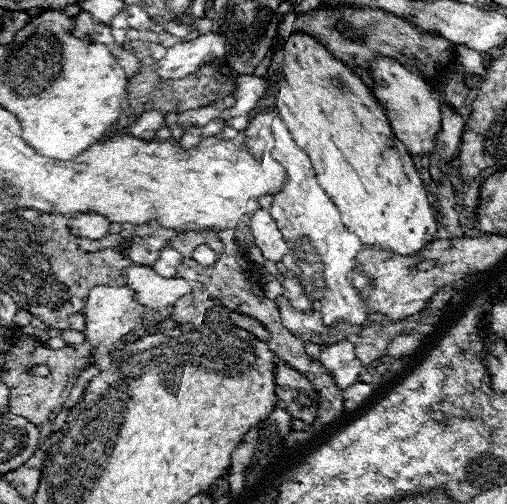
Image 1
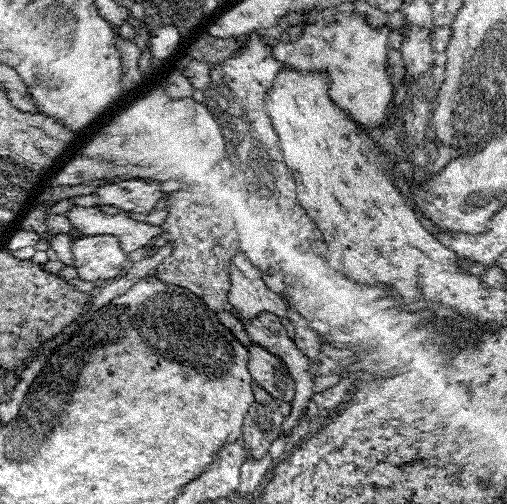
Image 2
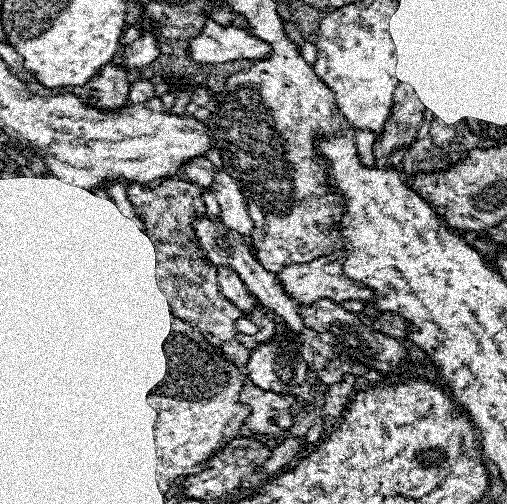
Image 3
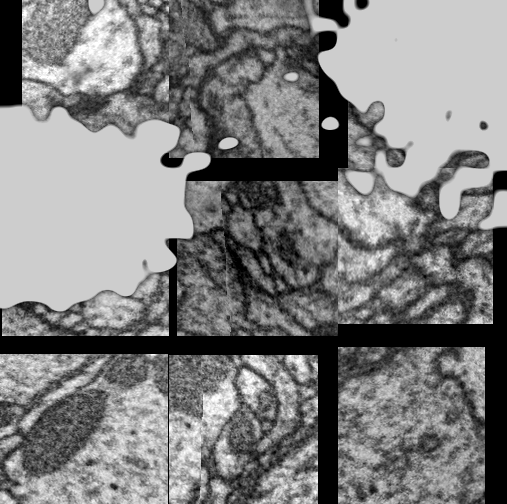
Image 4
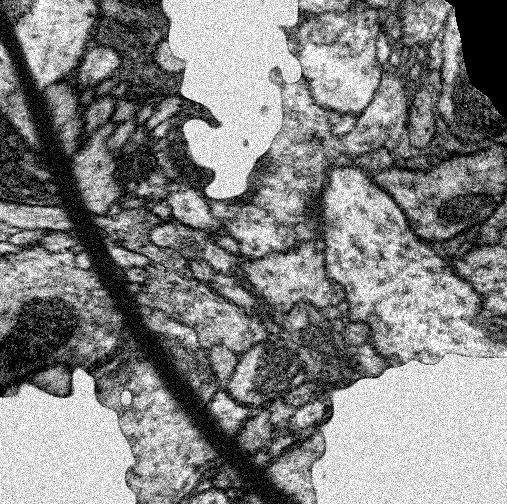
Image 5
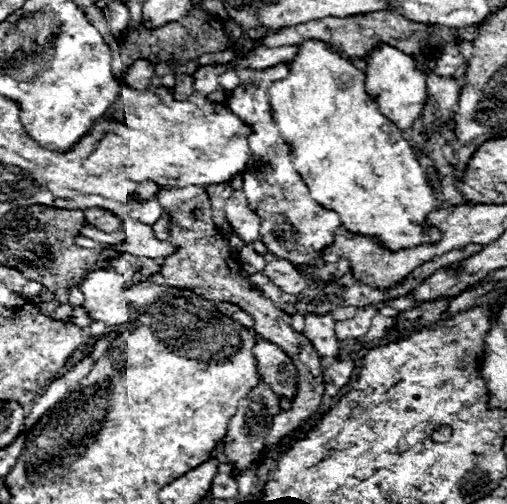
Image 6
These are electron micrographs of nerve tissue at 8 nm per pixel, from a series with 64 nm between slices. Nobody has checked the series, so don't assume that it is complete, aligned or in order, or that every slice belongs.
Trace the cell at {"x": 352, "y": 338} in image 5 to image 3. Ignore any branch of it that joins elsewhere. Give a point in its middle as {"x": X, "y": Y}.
{"x": 391, "y": 324}

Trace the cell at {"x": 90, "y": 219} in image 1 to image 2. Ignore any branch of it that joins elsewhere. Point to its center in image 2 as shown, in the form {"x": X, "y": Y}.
{"x": 139, "y": 196}

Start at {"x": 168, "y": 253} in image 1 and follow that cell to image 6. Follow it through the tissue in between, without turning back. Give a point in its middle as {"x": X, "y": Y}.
{"x": 160, "y": 230}

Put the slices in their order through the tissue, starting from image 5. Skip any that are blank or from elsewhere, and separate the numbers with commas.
5, 3, 2, 4, 6, 1

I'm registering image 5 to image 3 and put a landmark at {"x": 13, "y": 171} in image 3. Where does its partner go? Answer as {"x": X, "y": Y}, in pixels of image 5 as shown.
{"x": 33, "y": 185}

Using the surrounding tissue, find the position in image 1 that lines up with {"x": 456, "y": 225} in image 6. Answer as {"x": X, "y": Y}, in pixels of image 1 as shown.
{"x": 467, "y": 253}

